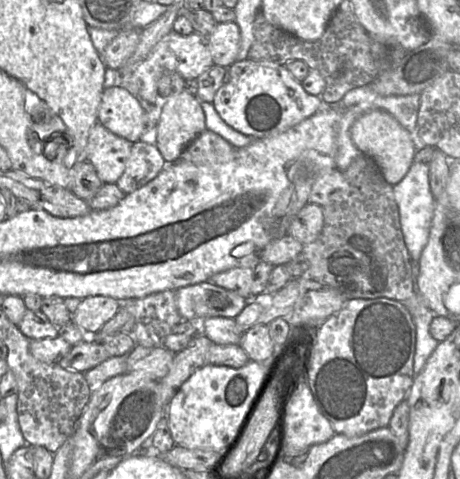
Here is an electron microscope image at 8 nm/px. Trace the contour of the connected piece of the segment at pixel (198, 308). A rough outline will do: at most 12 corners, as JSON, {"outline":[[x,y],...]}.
{"outline":[[210,280],[175,290],[183,321],[235,319],[248,300]]}

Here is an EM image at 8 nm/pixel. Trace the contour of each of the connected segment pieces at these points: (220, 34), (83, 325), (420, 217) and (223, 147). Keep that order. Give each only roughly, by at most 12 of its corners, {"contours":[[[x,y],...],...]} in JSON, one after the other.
{"contours":[[[236,22],[217,23],[208,42],[215,65],[238,61]],[[108,296],[81,300],[72,321],[96,335],[121,302]],[[429,163],[393,186],[412,262],[429,239],[435,198]],[[205,129],[176,162],[221,165],[239,148]]]}

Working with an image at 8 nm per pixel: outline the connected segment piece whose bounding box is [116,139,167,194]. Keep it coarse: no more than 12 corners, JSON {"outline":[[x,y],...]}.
{"outline":[[153,141],[133,144],[116,185],[125,194],[166,165]]}

